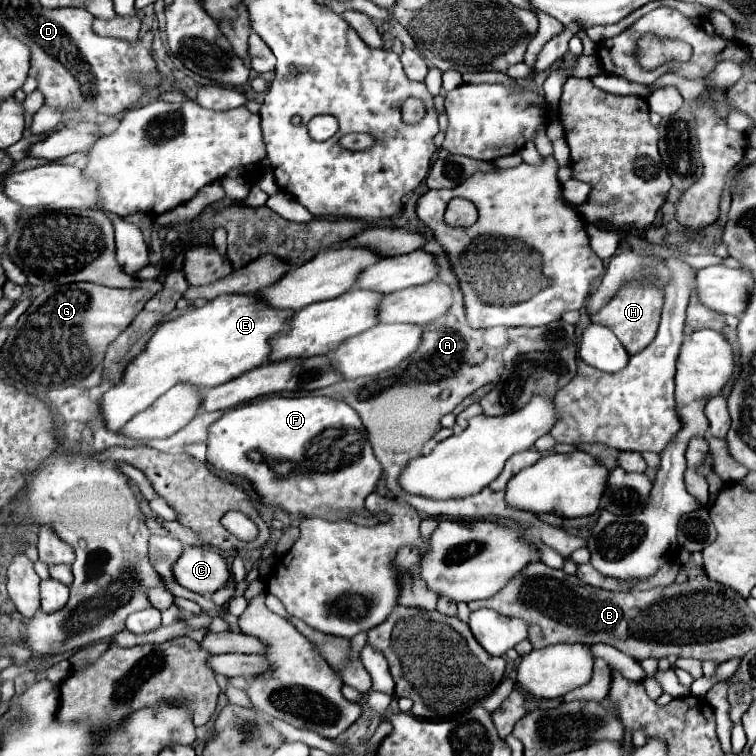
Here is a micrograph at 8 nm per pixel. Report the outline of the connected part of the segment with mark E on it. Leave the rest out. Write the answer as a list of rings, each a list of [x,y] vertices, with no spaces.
[[[221,295],[209,301],[205,307],[189,307],[187,311],[183,311],[181,317],[161,323],[155,335],[149,339],[145,351],[135,361],[131,361],[129,367],[125,369],[123,381],[103,395],[101,413],[103,413],[107,429],[119,431],[129,419],[145,411],[163,393],[167,393],[173,385],[181,381],[189,381],[195,387],[209,389],[209,387],[227,383],[229,379],[235,379],[249,369],[263,365],[271,353],[271,339],[287,331],[291,315],[295,315],[295,311],[271,311],[271,307],[259,307],[253,295]]]

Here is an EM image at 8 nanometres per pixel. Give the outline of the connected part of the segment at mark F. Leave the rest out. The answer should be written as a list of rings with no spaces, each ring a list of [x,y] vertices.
[[[273,395],[233,407],[225,411],[223,417],[211,423],[211,427],[207,429],[207,463],[229,477],[247,479],[255,489],[257,501],[261,505],[275,507],[291,515],[319,517],[327,521],[349,521],[361,527],[373,527],[381,523],[377,517],[371,515],[367,517],[363,511],[365,511],[365,497],[379,487],[383,469],[375,459],[375,453],[371,451],[367,431],[357,411],[343,401],[313,395],[307,397]]]

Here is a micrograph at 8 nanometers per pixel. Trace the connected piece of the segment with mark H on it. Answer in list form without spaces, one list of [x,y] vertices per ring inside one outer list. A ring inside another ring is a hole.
[[[629,283],[629,285],[623,285],[621,291],[597,315],[591,317],[591,321],[609,327],[617,335],[617,339],[623,343],[627,353],[635,355],[655,339],[659,319],[661,319],[661,309],[663,309],[661,289],[649,283]]]

